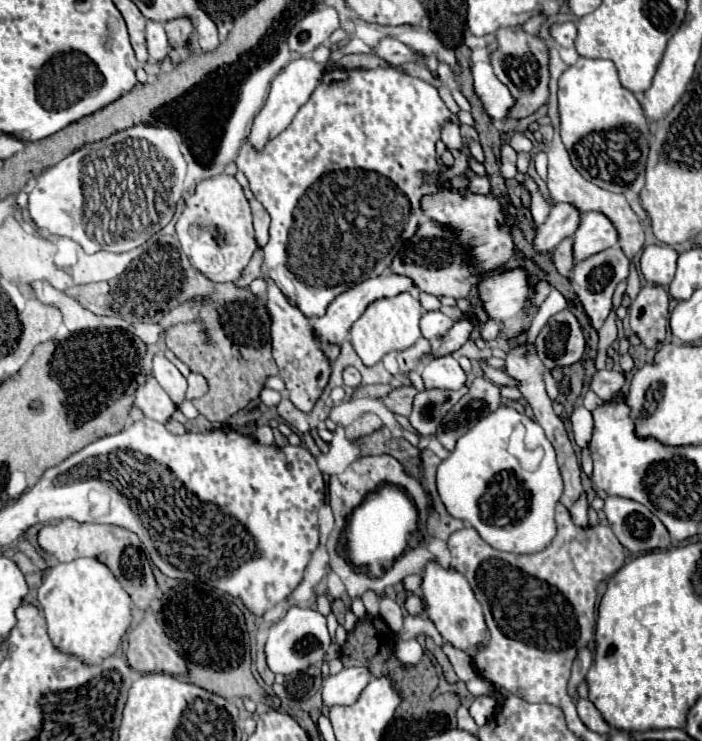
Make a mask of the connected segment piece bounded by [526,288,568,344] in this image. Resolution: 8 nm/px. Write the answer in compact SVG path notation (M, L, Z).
M552 288L552 292L550 292L548 298L544 300L544 304L540 306L536 318L532 320L532 324L530 324L528 332L526 332L526 344L532 344L532 342L536 340L536 336L538 336L538 332L540 332L540 330L544 328L544 324L548 322L548 318L554 316L558 310L564 310L566 306L568 306L566 298L564 298L556 288Z

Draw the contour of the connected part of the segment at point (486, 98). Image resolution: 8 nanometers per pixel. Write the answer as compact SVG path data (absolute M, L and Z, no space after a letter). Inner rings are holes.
M472 62L470 70L474 78L474 92L480 98L484 112L490 116L492 122L504 120L516 102L508 86L504 86L496 78L490 62Z

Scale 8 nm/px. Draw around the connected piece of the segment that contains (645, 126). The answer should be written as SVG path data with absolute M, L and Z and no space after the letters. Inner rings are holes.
M580 56L558 82L560 134L572 166L592 184L610 192L640 192L644 188L644 136L646 150L650 124L636 96L626 90L610 60Z

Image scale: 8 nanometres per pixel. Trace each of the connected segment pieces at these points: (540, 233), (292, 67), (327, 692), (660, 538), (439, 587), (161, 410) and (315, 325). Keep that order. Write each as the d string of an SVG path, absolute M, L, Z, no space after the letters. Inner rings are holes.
M556 202L548 220L536 228L534 246L538 252L552 252L564 238L574 236L580 226L580 210L568 202Z
M298 58L294 62L290 62L274 80L272 80L272 88L268 94L268 100L264 104L264 108L258 112L258 116L254 118L254 126L252 132L248 136L248 142L254 146L254 150L262 150L266 142L270 142L272 138L276 138L296 116L296 110L300 106L304 106L304 102L308 102L310 94L314 92L314 88L318 86L320 78L324 74L324 66L308 60L308 58Z
M344 668L342 672L324 680L322 706L352 706L362 690L370 682L370 672L366 668Z
M608 496L604 502L610 528L628 552L668 550L672 546L666 526L640 502L618 496Z
M430 562L426 566L424 580L422 580L422 598L426 604L428 616L436 624L444 642L450 642L454 648L458 648L466 654L478 652L480 646L484 646L484 642L488 642L488 626L484 622L482 606L476 600L464 574L460 574L456 570L444 570L440 564Z
M140 372L136 376L136 396L134 396L134 408L142 410L146 418L152 418L160 424L166 424L170 416L176 410L176 404L170 400L170 396L162 390L162 386L156 382L152 374Z
M390 270L384 272L382 276L376 276L376 278L370 278L370 280L364 280L352 288L348 288L346 292L342 292L340 296L334 298L334 302L328 306L326 314L322 318L316 318L312 320L312 332L316 334L318 342L320 344L342 344L352 328L352 324L364 314L366 306L374 300L380 300L380 298L386 298L386 296L396 296L400 292L414 292L414 286L412 286L412 280L406 278L406 276L398 276L398 274L392 274Z

